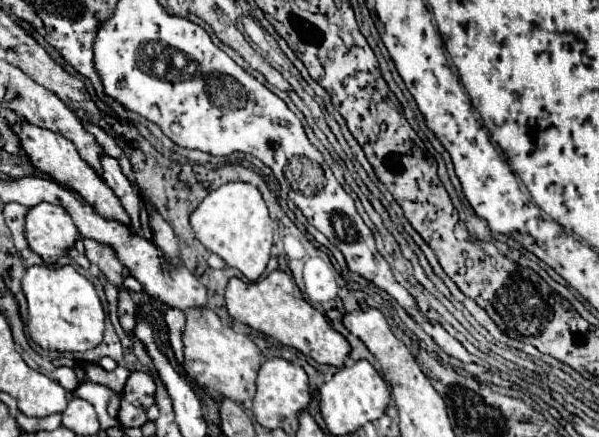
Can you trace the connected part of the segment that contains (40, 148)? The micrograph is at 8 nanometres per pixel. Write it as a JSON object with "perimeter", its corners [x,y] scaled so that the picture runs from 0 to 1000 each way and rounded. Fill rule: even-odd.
{"perimeter":[[[42,275],[32,279],[28,288],[38,293],[38,297],[28,302],[32,330],[35,330],[38,348],[48,357],[52,375],[55,375],[62,389],[68,389],[72,398],[85,403],[85,407],[95,412],[98,421],[105,421],[105,426],[132,439],[135,453],[139,453],[145,467],[152,467],[172,499],[199,503],[202,513],[212,513],[212,485],[205,485],[205,471],[199,467],[199,453],[185,439],[185,430],[179,430],[179,421],[175,421],[165,403],[159,403],[159,389],[125,348],[125,334],[122,334],[112,316],[105,316],[105,311],[85,302],[85,297],[55,288],[55,284],[42,279]]]}

